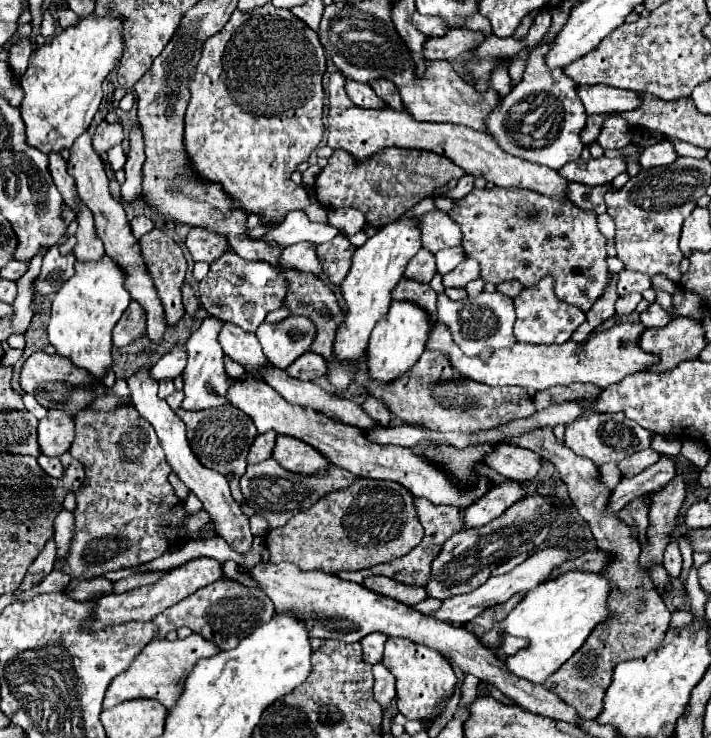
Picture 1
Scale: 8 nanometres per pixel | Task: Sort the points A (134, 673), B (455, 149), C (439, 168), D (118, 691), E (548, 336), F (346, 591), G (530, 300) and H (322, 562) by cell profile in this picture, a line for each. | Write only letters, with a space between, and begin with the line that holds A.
A D
B
C
E G
F
H

